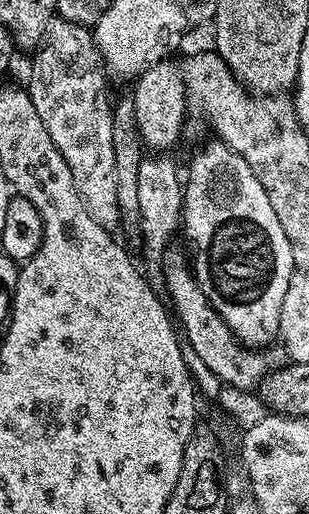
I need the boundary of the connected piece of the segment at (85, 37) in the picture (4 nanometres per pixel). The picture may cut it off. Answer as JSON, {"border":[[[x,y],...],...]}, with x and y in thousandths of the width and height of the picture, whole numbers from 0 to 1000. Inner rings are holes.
{"border":[[[197,35],[168,37],[155,43],[136,84],[123,88],[107,109],[110,126],[97,132],[97,163],[91,161],[104,206],[117,206],[117,222],[129,222],[155,261],[168,261],[181,292],[194,292],[207,315],[220,315],[220,331],[233,331],[239,368],[259,377],[259,393],[272,393],[272,409],[298,416],[298,432],[324,432],[330,444],[379,446],[392,416],[379,401],[366,327],[362,202],[356,195],[343,196],[350,148],[337,138],[330,109],[304,88],[294,56],[282,49]]]}

